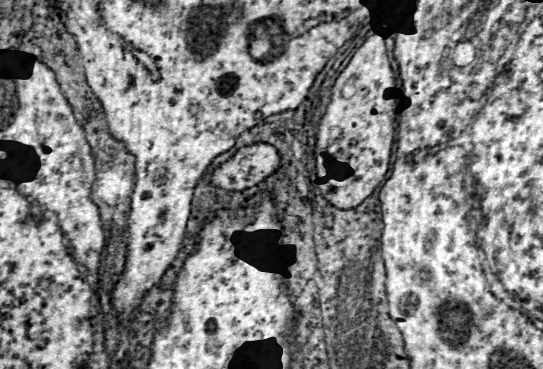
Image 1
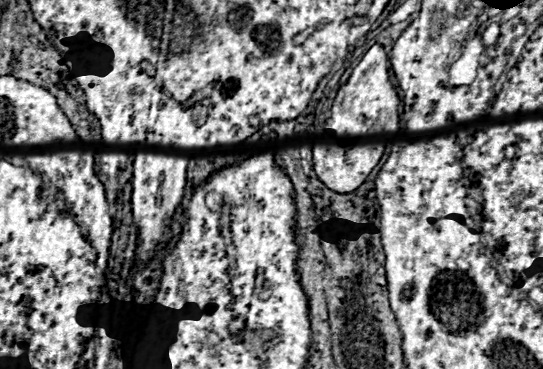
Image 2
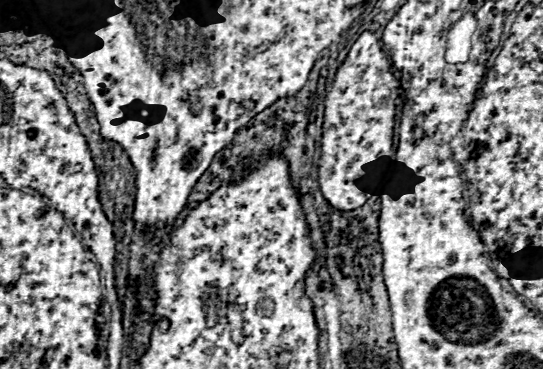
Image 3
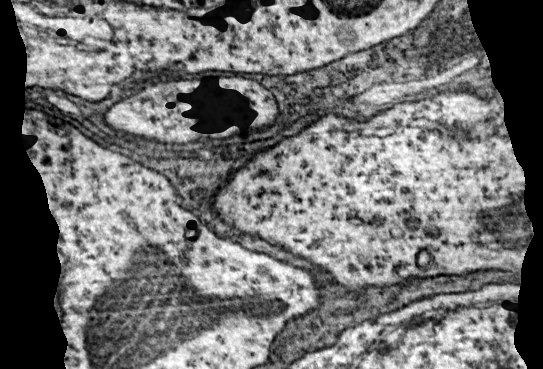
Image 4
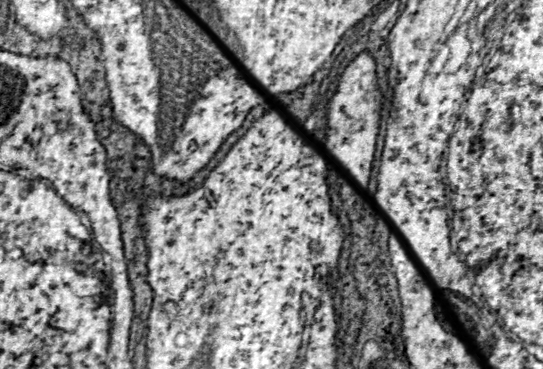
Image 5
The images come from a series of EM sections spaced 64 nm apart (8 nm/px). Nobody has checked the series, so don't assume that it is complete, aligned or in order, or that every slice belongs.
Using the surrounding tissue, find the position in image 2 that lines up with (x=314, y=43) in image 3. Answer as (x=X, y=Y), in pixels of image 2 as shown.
(x=322, y=56)

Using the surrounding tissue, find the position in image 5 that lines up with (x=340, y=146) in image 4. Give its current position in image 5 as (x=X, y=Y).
(x=298, y=252)

